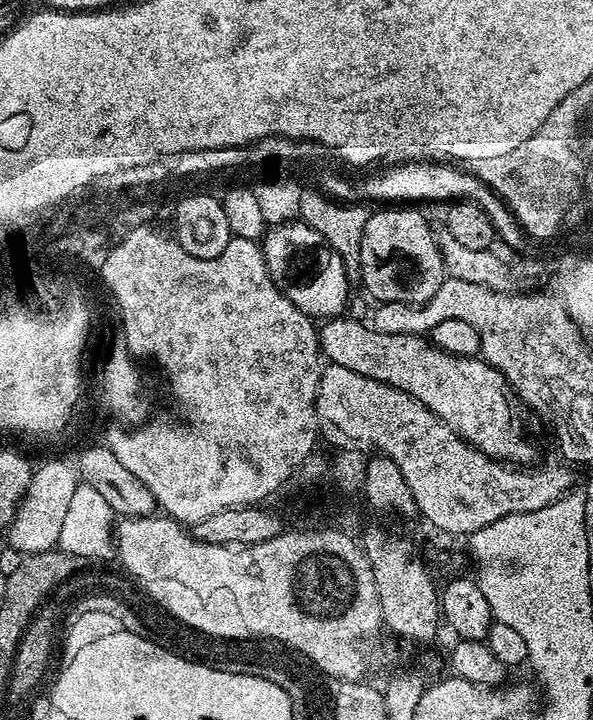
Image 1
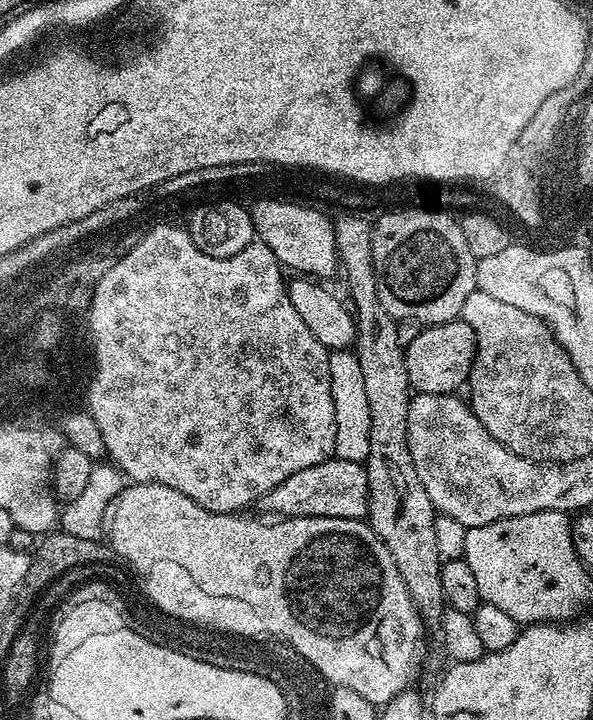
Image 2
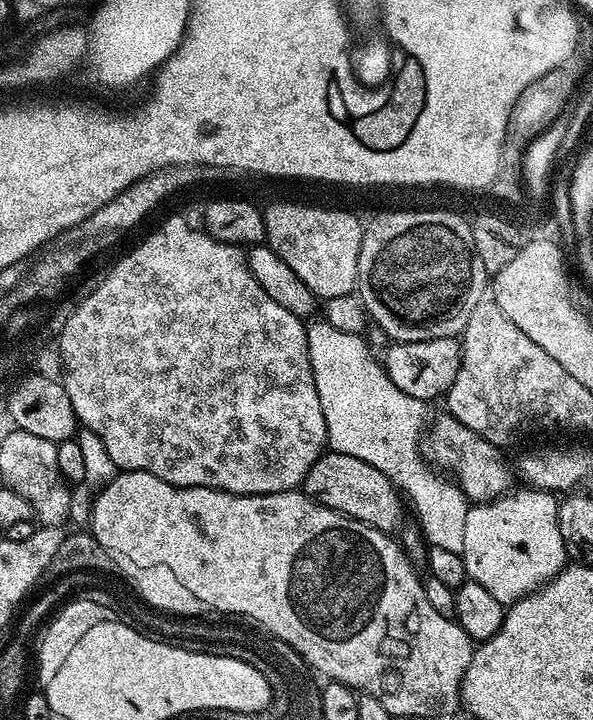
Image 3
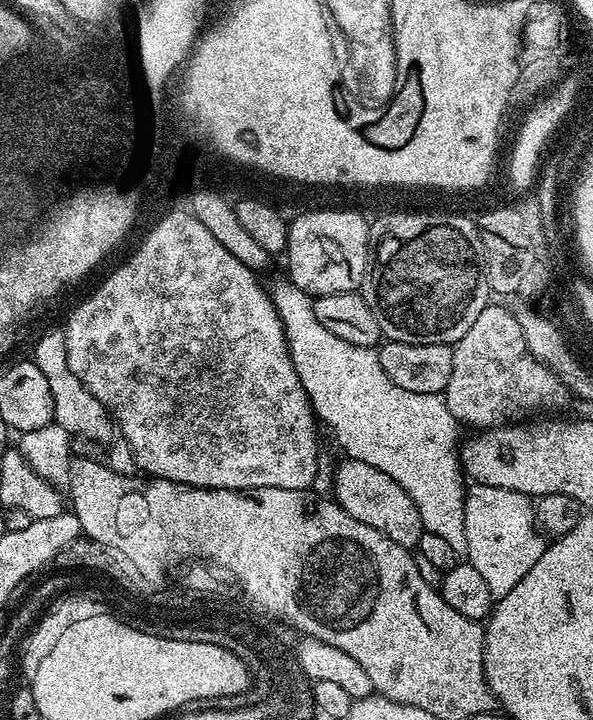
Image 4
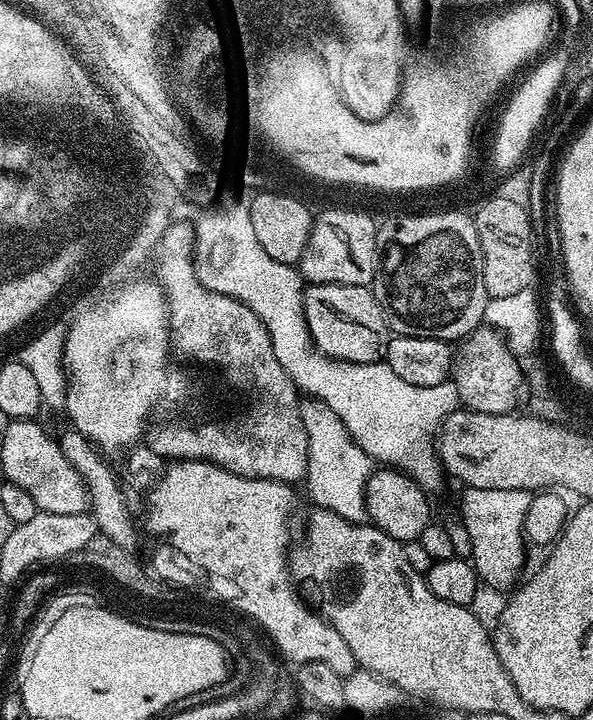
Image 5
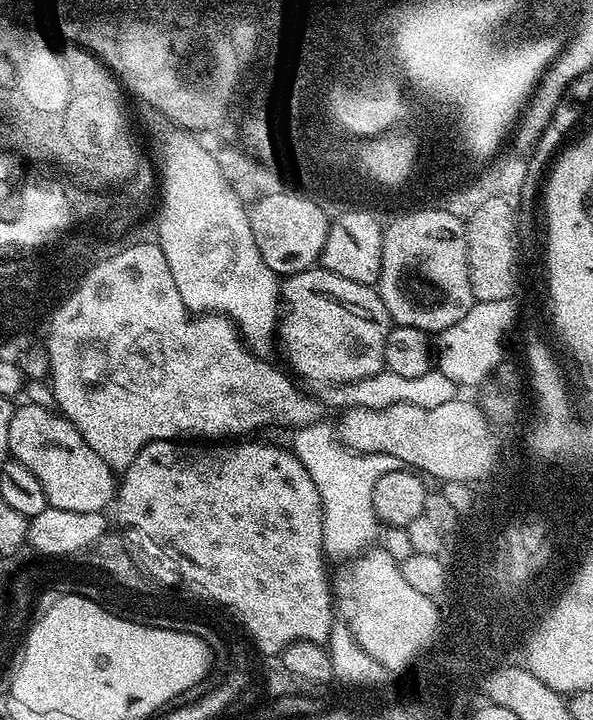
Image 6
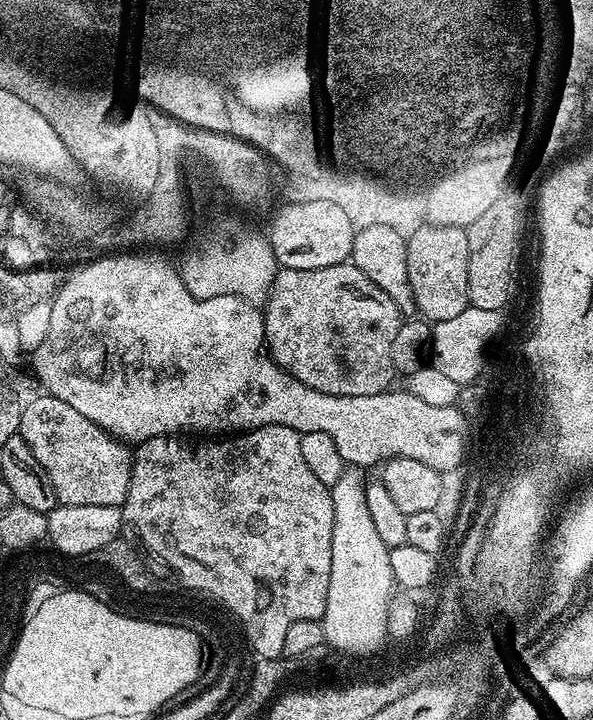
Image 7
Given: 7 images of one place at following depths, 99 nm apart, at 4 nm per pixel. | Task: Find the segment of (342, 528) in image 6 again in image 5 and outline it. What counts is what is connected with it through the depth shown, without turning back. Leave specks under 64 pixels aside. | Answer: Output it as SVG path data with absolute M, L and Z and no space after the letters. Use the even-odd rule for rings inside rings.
M301 399L299 413L307 436L307 474L305 486L317 507L330 509L352 523L365 523L365 484L374 471L374 462L354 442L342 418L320 399Z

